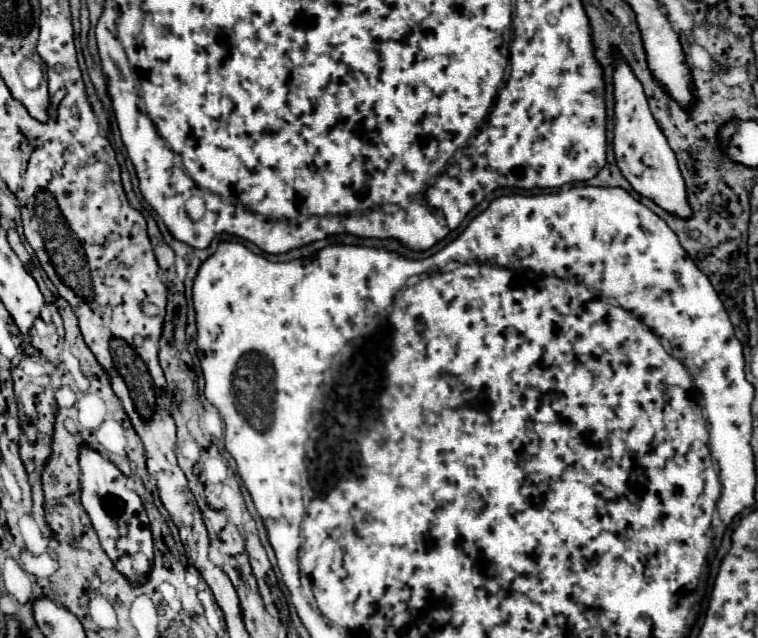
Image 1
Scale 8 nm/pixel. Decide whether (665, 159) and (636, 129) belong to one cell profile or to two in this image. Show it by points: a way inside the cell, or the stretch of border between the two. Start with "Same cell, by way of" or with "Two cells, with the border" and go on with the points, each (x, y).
Same cell, by way of (650, 144)

